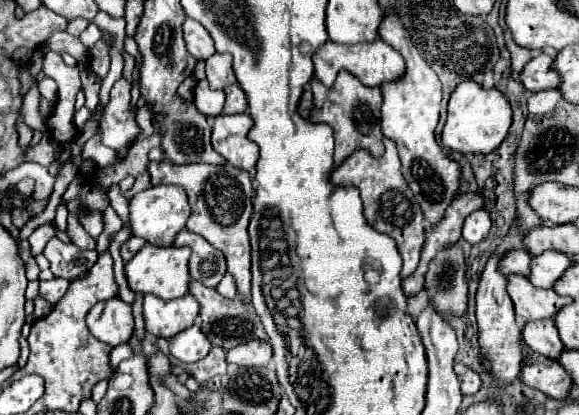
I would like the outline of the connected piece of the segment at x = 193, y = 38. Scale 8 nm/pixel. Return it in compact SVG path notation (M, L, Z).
M187 18L183 22L183 34L185 34L185 44L187 50L191 52L191 56L195 56L197 60L207 60L215 48L213 48L213 38L209 36L209 32L193 18Z

